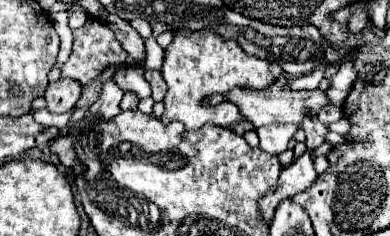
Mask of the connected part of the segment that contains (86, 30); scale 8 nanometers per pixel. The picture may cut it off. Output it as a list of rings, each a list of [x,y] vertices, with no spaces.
[[[87,19],[87,23],[83,27],[73,31],[73,51],[61,69],[61,77],[63,79],[71,77],[85,87],[89,81],[97,79],[109,65],[115,65],[117,61],[131,61],[131,57],[125,53],[121,43],[117,41],[115,33],[103,21]]]

